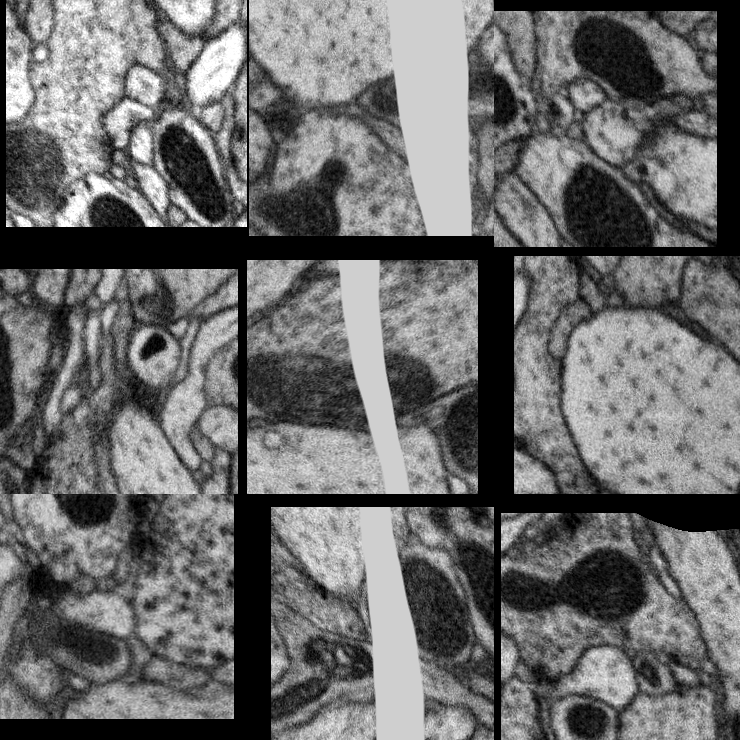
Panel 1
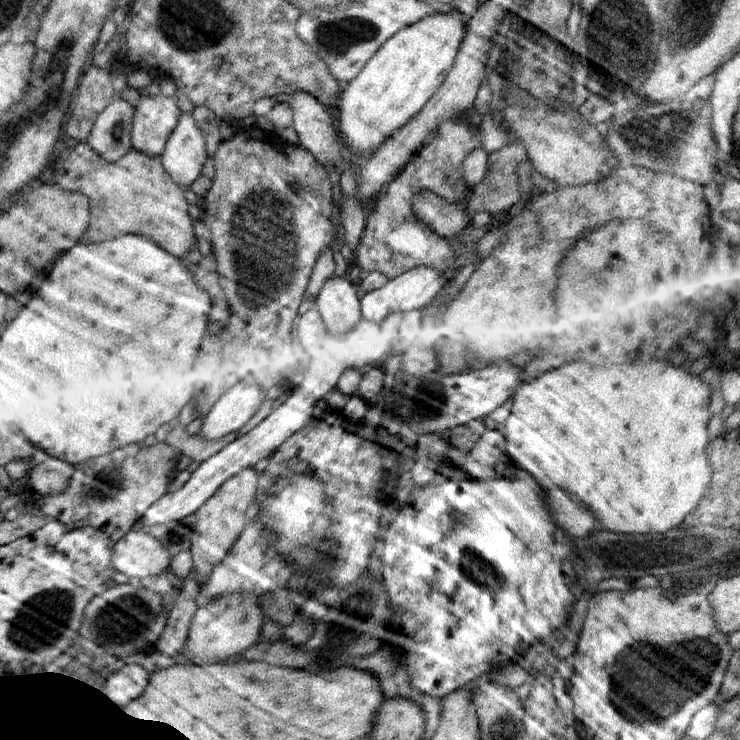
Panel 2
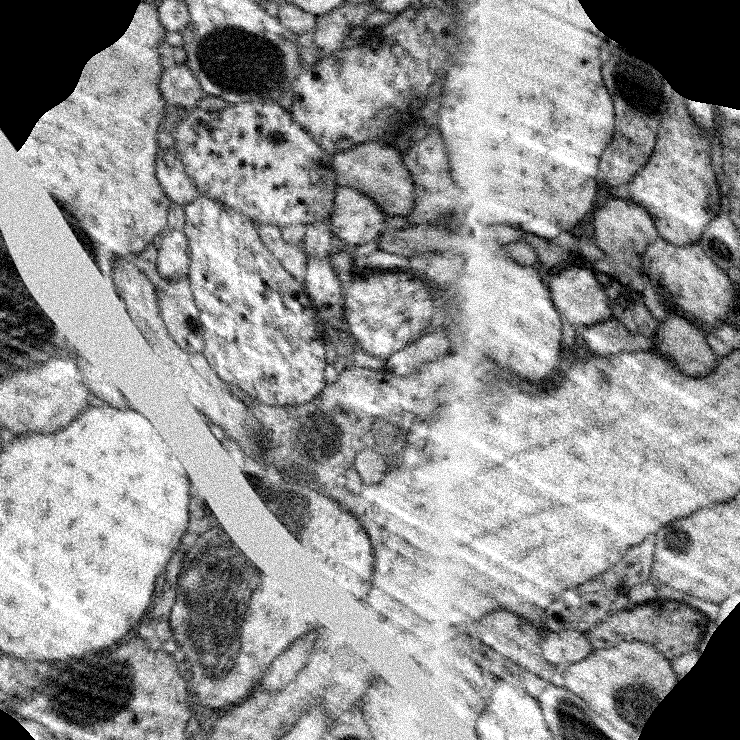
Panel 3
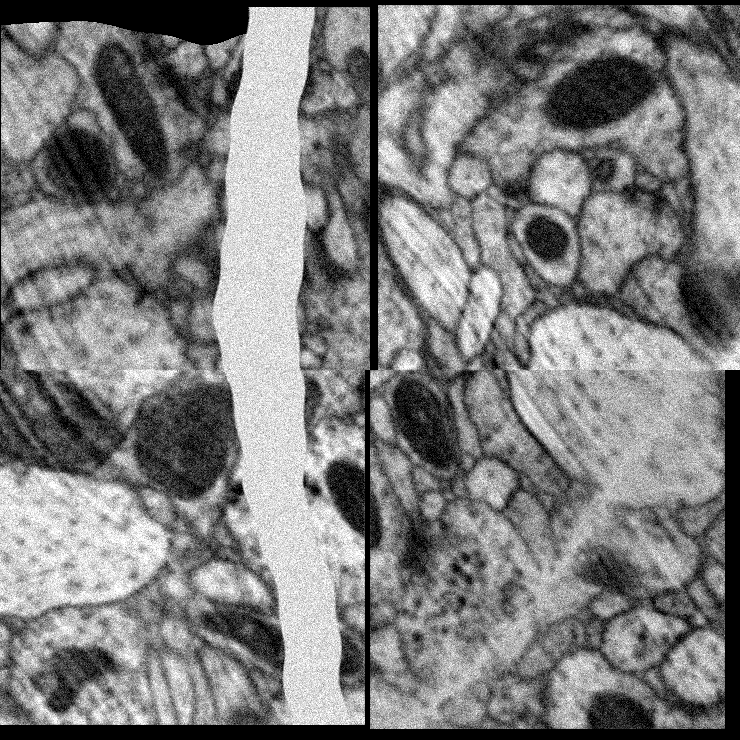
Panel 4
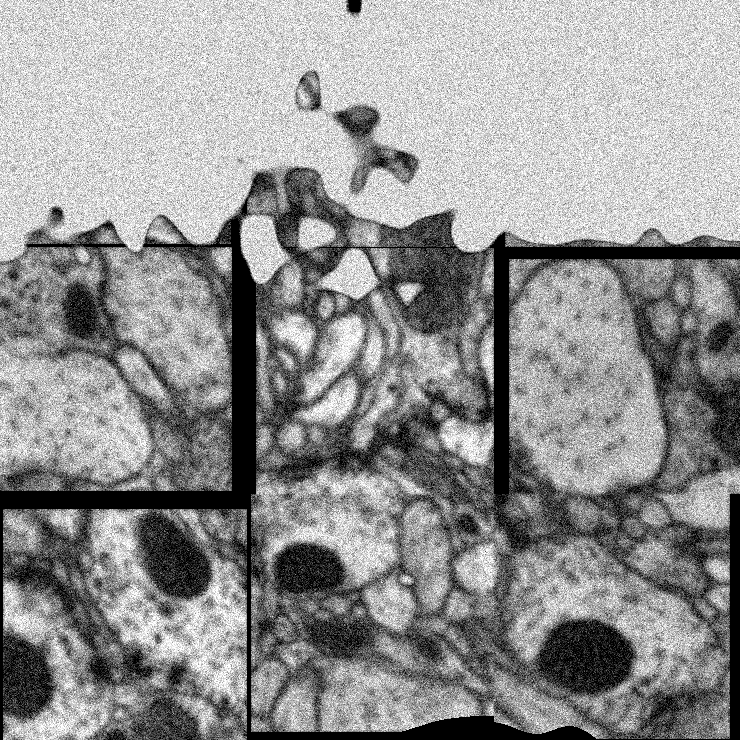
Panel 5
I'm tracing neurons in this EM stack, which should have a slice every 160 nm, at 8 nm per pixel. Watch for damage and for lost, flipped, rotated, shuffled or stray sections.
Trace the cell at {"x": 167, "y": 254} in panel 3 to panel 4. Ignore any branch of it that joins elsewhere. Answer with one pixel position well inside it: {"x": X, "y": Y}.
{"x": 223, "y": 583}

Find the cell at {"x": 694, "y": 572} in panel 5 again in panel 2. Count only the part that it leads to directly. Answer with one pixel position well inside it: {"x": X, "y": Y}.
{"x": 4, "y": 532}

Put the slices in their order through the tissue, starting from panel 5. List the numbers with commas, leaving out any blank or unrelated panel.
5, 2, 1, 4, 3

